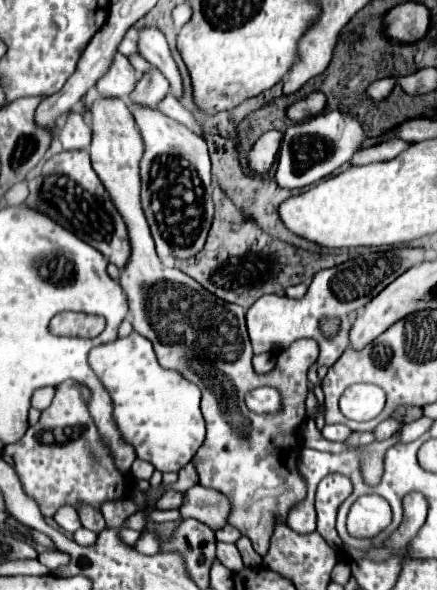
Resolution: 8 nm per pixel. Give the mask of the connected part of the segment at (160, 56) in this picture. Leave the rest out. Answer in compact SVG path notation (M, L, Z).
M146 27L140 31L140 55L170 81L172 95L176 99L182 99L180 71L172 59L172 53L170 53L170 47L168 47L164 35L158 29Z

